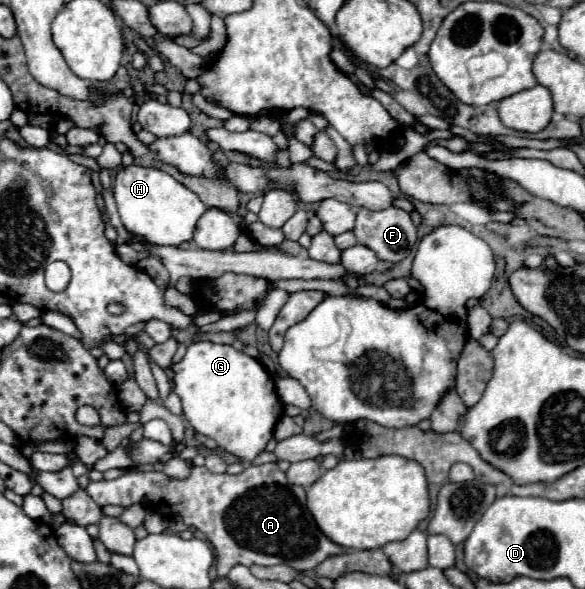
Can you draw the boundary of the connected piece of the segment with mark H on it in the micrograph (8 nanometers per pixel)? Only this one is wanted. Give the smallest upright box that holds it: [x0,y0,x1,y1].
[113,164,207,246]

